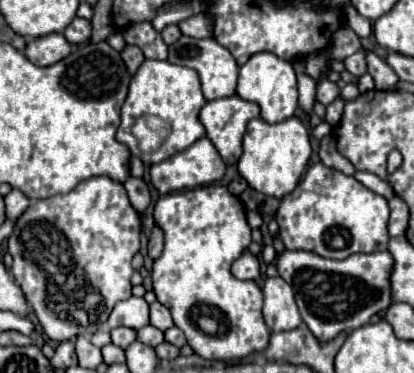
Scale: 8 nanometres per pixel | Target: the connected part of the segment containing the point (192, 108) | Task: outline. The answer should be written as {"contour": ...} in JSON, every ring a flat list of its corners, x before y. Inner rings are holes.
{"contour":[[146,59,140,65,138,73,130,81,130,91,128,91,128,97,126,97,124,105,122,105,122,123,118,127,116,139,120,143,128,145,128,149,132,151,132,155,140,157,144,163,148,163,148,165,160,163,160,161,164,161,164,159,168,159,168,157,184,151,194,141,198,141,200,137,206,135,206,129,204,129,204,125,198,119,198,113,204,107,204,103,206,103,206,99,204,99,204,95,200,91,200,79,198,79,198,73,194,69,182,67,182,65,174,65,170,61,152,61,152,59],[142,115,156,115,156,117,160,117,164,121,170,121,170,135,152,153,142,153,138,149,138,143,134,141,134,135,130,133,130,127]]}

